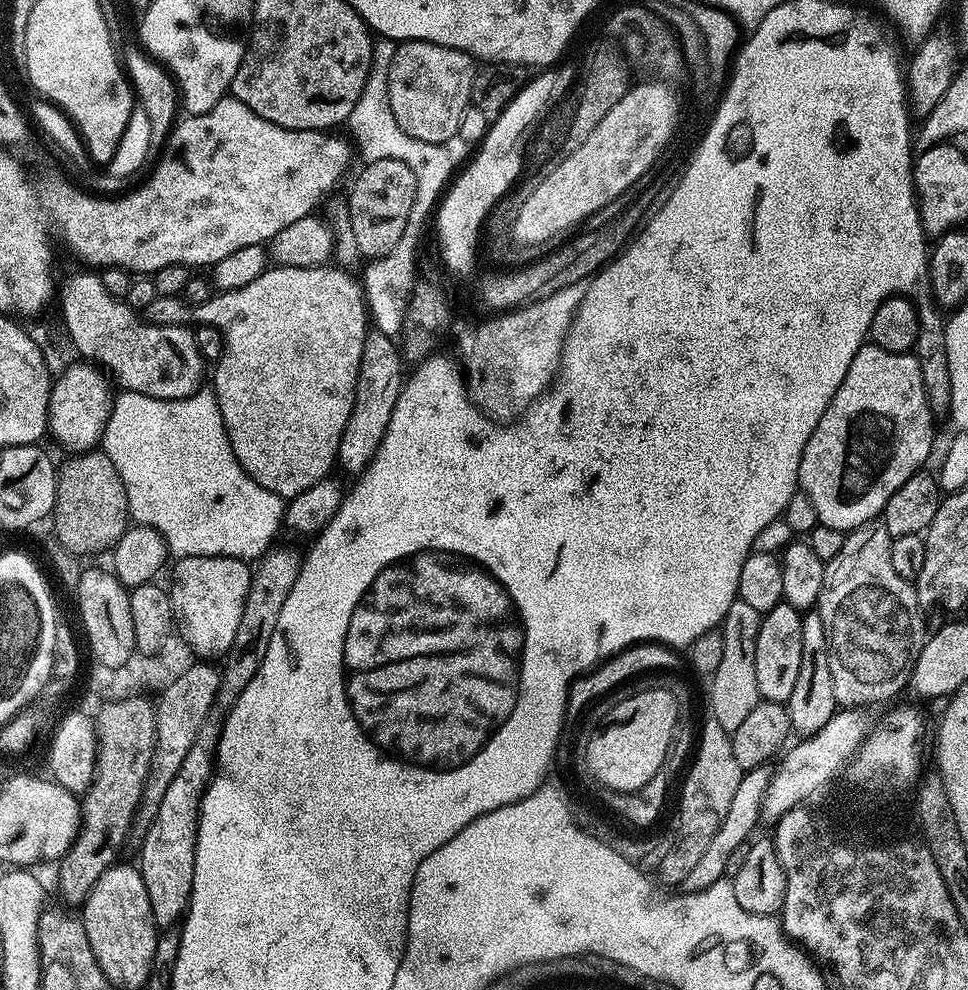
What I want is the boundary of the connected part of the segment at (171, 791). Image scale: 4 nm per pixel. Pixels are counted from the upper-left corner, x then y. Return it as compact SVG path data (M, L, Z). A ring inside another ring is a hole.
M202 734L190 746L190 754L182 762L178 774L174 774L162 802L158 802L158 814L147 821L144 841L140 844L138 867L146 894L150 894L150 910L154 914L157 929L172 930L183 921L194 886L194 854L196 835L200 825L200 803L208 789L208 781L214 775L216 740Z

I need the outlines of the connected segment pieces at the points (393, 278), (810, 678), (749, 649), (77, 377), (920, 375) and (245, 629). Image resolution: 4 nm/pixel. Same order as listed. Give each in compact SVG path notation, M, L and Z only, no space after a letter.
M383 38L375 41L372 49L372 72L352 113L348 115L347 127L352 127L356 138L355 145L365 157L365 161L397 160L406 162L410 170L414 170L416 178L416 197L410 210L410 218L406 222L406 230L402 230L402 238L394 250L385 256L377 256L362 275L365 299L368 301L368 314L375 331L396 338L404 331L408 319L408 303L412 300L412 287L416 284L416 251L420 248L420 235L424 232L424 223L429 223L442 193L448 188L454 176L452 170L451 147L443 144L422 142L418 138L410 138L402 126L398 126L398 118L394 118L394 106L390 102L390 86L388 71L396 53L398 44L395 40Z
M808 610L802 615L802 663L798 669L798 679L794 682L794 690L786 701L791 731L801 737L812 736L838 710L834 698L834 681L830 675L830 650L826 638L826 626L822 622L822 614L818 610Z
M738 598L724 615L722 663L710 677L712 685L708 688L708 708L712 711L711 719L715 724L729 734L738 730L738 726L749 717L762 699L758 690L758 674L754 674L754 654L761 619L762 613Z
M74 362L65 370L63 375L57 377L53 383L51 400L48 403L48 425L51 435L55 435L64 445L71 446L71 451L81 453L95 449L103 439L106 422L111 412L112 393L106 384L105 375L88 362Z
M865 342L854 354L838 394L830 398L822 422L814 426L806 450L800 459L799 487L809 496L817 511L819 523L845 534L853 528L868 524L883 513L890 494L916 472L925 467L932 443L936 440L936 424L928 391L924 385L924 365L919 355L912 352L882 350L877 344Z
M279 546L265 552L255 565L250 594L242 612L242 622L238 624L238 634L234 634L232 651L227 657L227 660L229 659L228 666L224 666L222 670L220 691L223 699L226 698L225 701L235 700L242 690L246 690L246 686L252 681L254 674L258 674L258 670L262 666L262 658L266 658L266 646L270 646L274 626L278 626L278 614L282 614L282 605L286 603L286 597L289 596L290 590L294 590L294 582L298 578L301 565L302 562L298 556L296 558L288 549L279 548Z

